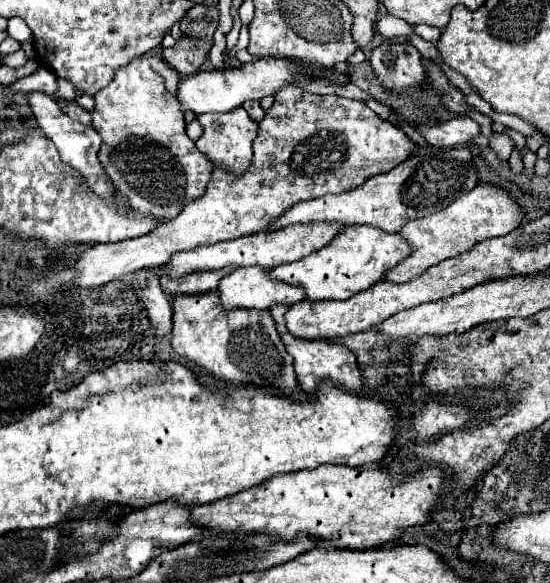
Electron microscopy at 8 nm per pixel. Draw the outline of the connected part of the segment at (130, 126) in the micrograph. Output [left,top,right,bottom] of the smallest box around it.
[91,54,211,220]

